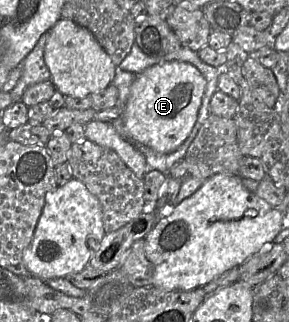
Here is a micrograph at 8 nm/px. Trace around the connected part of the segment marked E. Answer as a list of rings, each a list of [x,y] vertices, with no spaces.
[[[171,61],[137,74],[130,90],[126,110],[126,130],[139,143],[156,152],[176,151],[190,135],[202,105],[206,79],[192,64]]]

